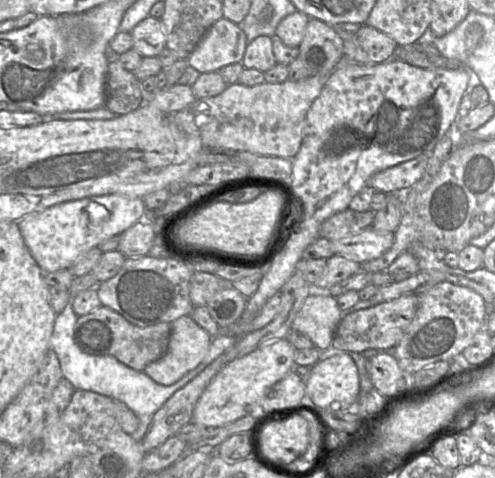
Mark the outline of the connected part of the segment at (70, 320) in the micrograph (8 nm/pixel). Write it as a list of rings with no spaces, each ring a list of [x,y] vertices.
[[[71,301],[62,312],[55,317],[50,347],[55,352],[63,378],[67,379],[75,390],[86,390],[111,397],[115,401],[124,403],[139,418],[139,427],[133,436],[138,442],[145,433],[152,415],[180,388],[185,386],[207,365],[220,354],[232,347],[238,337],[227,334],[217,335],[212,338],[209,350],[204,359],[192,370],[187,372],[174,384],[165,386],[156,383],[144,371],[134,370],[118,361],[112,356],[96,356],[82,352],[74,340],[74,326],[78,316],[74,313]]]

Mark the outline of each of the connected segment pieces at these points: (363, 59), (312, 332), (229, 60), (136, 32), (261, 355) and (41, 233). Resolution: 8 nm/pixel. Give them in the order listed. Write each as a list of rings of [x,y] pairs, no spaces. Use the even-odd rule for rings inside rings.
[[[366,24],[350,37],[344,41],[343,54],[363,65],[379,64],[391,59],[398,47],[391,37]]]
[[[312,293],[294,317],[291,329],[307,336],[319,350],[325,350],[331,346],[342,317],[343,311],[335,297]]]
[[[222,17],[208,29],[186,60],[200,73],[218,71],[229,64],[240,63],[247,44],[242,27]]]
[[[148,16],[130,34],[133,49],[143,57],[158,57],[166,47],[166,36],[160,19]]]
[[[281,338],[227,363],[199,397],[193,410],[192,422],[207,427],[220,427],[248,414],[258,413],[266,391],[293,369],[295,352],[296,348],[286,338]]]
[[[117,194],[87,197],[63,202],[18,221],[18,227],[38,266],[43,272],[69,269],[80,257],[105,240],[120,235],[145,215],[141,198]]]

